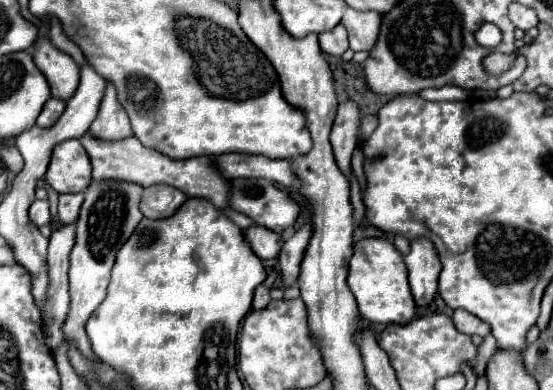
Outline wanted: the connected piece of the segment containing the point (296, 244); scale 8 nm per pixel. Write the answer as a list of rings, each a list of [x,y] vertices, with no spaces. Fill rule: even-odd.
[[[306,224],[298,228],[290,238],[286,238],[282,246],[282,252],[278,256],[278,266],[282,270],[286,286],[292,286],[300,274],[300,264],[302,264],[310,236],[312,236],[312,224]]]

